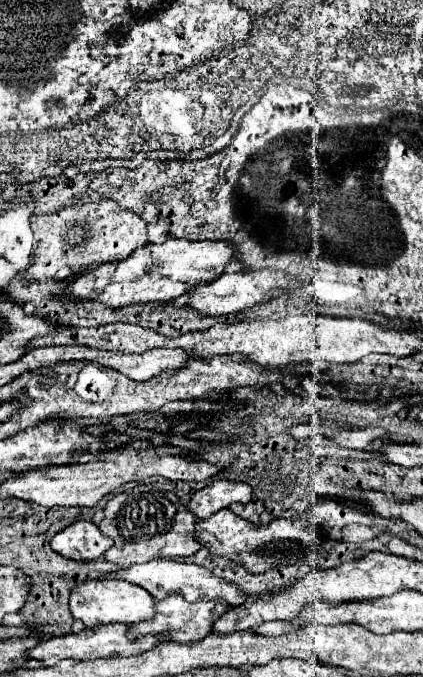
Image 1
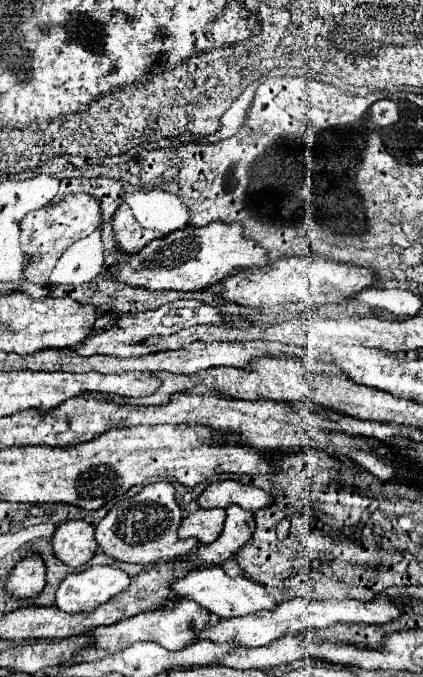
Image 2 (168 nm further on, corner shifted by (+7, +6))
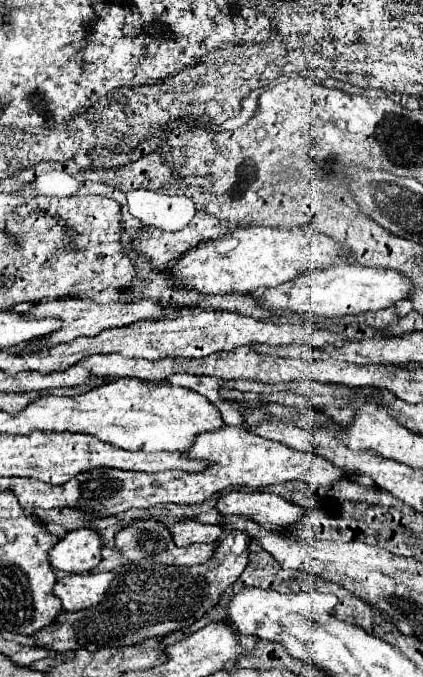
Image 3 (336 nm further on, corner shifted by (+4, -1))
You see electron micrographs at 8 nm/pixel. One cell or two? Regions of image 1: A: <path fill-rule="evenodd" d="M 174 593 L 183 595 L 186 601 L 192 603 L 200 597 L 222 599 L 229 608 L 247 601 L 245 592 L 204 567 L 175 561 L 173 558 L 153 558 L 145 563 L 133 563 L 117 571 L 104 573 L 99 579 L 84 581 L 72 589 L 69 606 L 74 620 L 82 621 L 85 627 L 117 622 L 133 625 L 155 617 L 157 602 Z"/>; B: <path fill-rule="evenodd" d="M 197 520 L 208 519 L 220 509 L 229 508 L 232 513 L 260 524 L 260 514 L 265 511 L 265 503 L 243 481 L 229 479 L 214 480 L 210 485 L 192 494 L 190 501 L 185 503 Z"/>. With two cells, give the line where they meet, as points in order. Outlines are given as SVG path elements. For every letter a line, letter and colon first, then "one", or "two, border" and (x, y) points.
A: two, border (100, 579), (122, 579), (139, 584), (157, 601)
B: two, border (255, 496), (247, 502), (233, 502), (229, 507)

